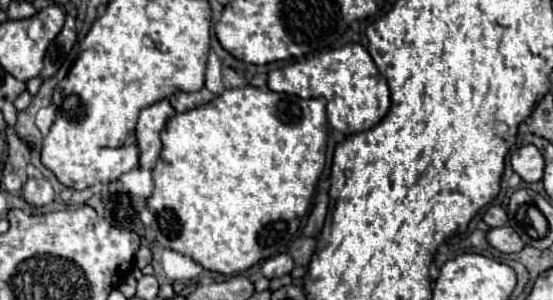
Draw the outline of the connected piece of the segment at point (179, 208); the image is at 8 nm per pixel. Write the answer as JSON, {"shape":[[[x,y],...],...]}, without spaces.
{"shape":[[[254,86],[224,90],[212,102],[208,102],[204,106],[198,106],[194,110],[188,110],[184,114],[176,114],[174,118],[168,120],[168,126],[160,134],[164,146],[162,146],[160,160],[158,160],[156,168],[152,170],[154,192],[148,198],[148,210],[154,214],[154,218],[158,222],[158,228],[162,232],[160,244],[164,248],[180,252],[184,256],[190,256],[194,262],[198,262],[206,270],[220,272],[220,274],[226,274],[226,276],[240,274],[240,272],[248,270],[250,266],[258,264],[260,260],[266,260],[266,258],[276,256],[280,252],[286,252],[288,244],[292,242],[292,238],[296,236],[296,232],[300,228],[302,218],[308,212],[310,200],[312,200],[314,190],[316,190],[316,182],[318,182],[320,172],[324,168],[326,136],[328,136],[328,132],[326,132],[326,102],[324,102],[324,98],[302,100],[298,96],[278,94],[278,92],[272,92],[272,90],[260,90],[260,88],[254,88]]]}

